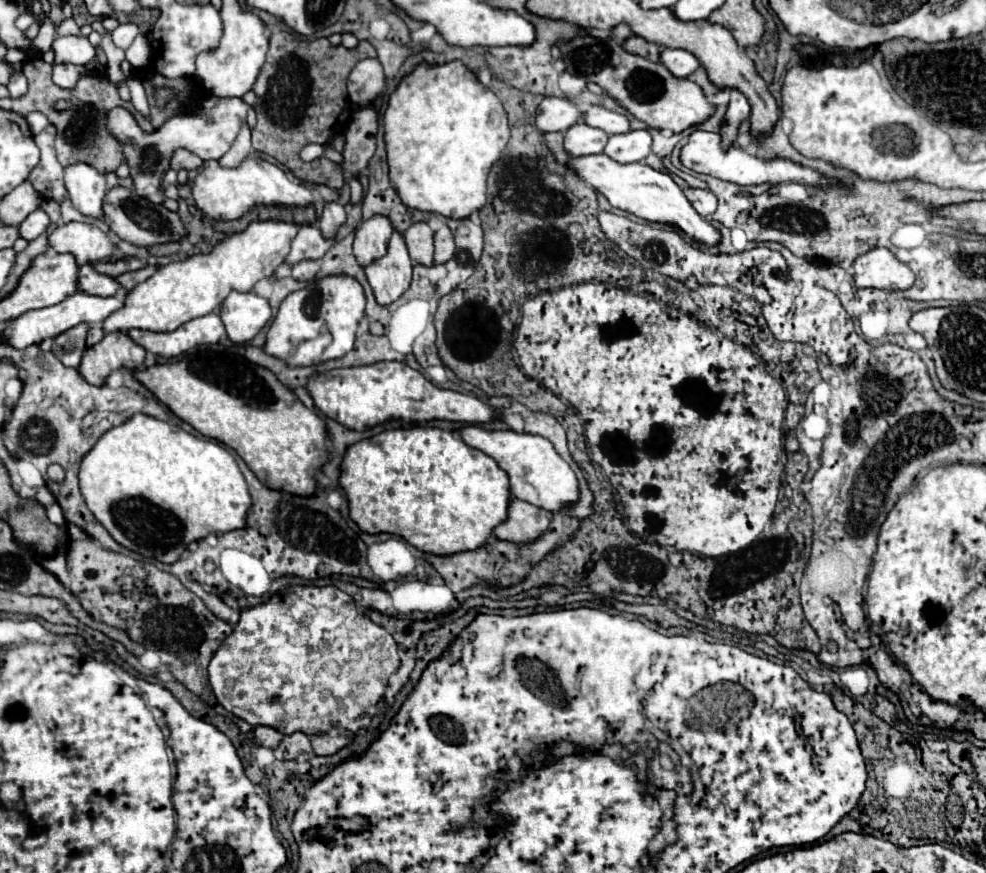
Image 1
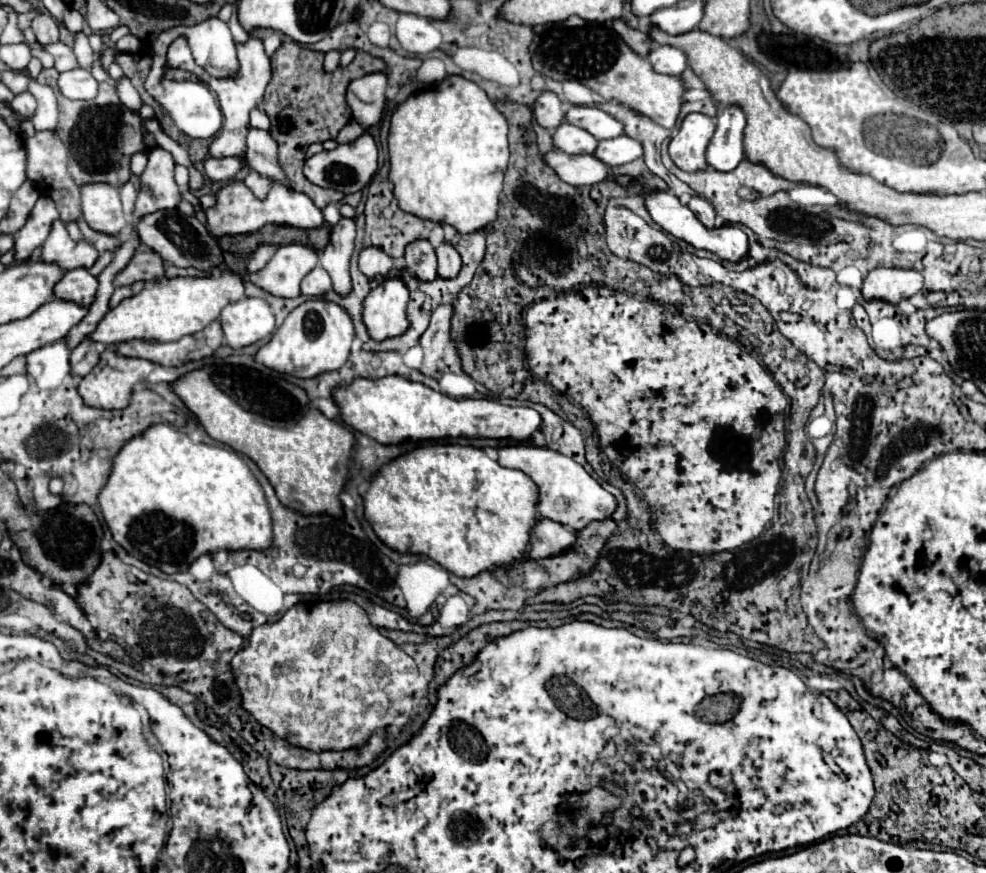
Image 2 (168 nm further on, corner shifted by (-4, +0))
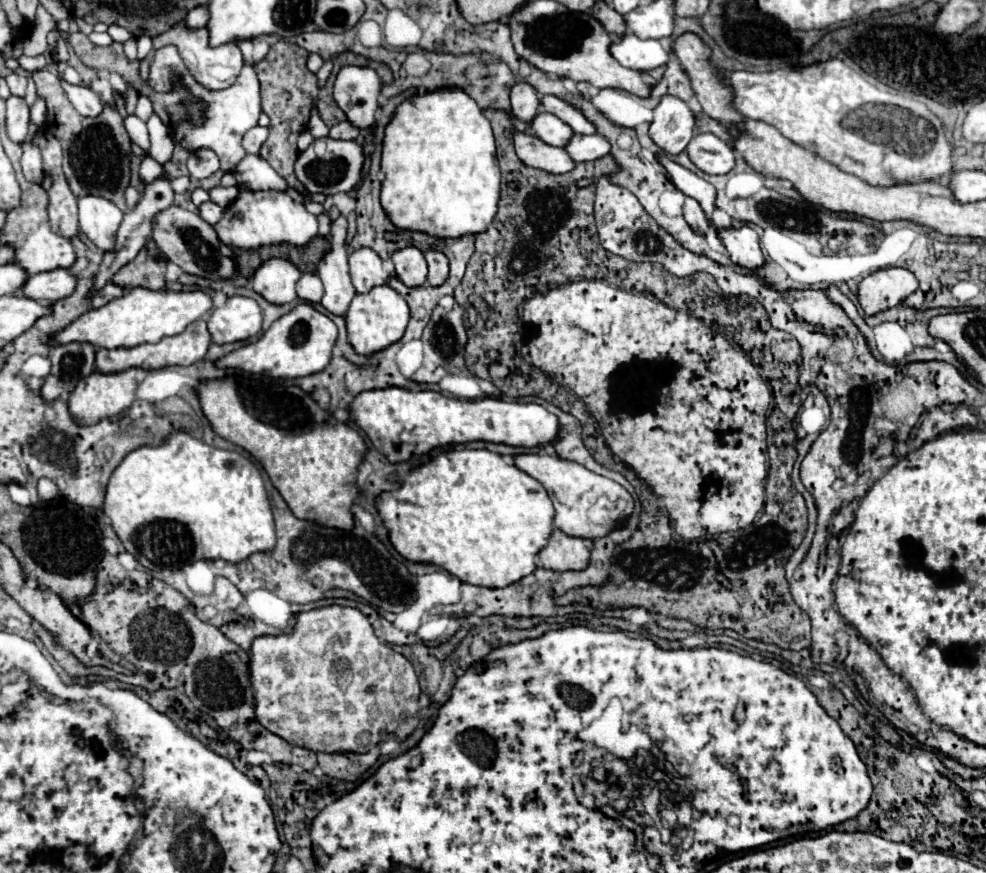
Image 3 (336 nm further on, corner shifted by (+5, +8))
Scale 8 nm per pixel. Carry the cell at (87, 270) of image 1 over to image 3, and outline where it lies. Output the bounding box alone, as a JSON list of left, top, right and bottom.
[22,268,76,302]

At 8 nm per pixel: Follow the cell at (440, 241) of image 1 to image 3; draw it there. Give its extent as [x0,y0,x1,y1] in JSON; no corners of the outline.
[424,250,448,286]

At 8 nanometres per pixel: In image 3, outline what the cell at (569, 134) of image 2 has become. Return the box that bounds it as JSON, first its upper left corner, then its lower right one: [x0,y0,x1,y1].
[532,112,572,146]

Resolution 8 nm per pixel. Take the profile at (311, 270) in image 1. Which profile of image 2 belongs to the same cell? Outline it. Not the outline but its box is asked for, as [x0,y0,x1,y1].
[301,266,331,296]

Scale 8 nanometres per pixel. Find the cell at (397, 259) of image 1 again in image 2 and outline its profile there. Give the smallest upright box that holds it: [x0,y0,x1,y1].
[363,276,409,340]

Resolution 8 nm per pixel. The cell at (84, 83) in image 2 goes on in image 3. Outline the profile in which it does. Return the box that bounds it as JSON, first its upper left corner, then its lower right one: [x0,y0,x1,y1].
[62,82,104,118]

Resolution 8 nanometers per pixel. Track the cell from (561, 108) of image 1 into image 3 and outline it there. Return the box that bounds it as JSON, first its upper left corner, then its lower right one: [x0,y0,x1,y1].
[510,82,540,122]

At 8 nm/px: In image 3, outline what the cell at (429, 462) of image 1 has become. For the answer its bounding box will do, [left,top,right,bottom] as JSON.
[376,450,556,588]

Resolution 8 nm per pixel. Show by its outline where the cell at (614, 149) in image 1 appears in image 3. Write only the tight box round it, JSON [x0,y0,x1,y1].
[564,134,610,162]

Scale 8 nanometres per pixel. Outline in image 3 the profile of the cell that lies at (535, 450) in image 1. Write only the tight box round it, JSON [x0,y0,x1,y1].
[514,454,634,540]

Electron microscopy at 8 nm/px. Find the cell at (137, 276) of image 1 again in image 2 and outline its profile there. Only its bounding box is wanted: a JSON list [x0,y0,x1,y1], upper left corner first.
[111,282,145,306]

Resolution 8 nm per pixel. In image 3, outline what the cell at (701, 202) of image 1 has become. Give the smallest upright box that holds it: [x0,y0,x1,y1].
[684,198,710,234]

